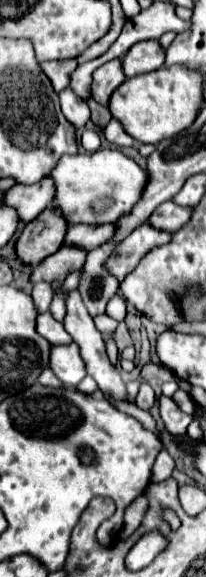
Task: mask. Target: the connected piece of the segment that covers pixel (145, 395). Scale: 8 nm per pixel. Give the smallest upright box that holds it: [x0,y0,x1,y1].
[136,381,154,409]

